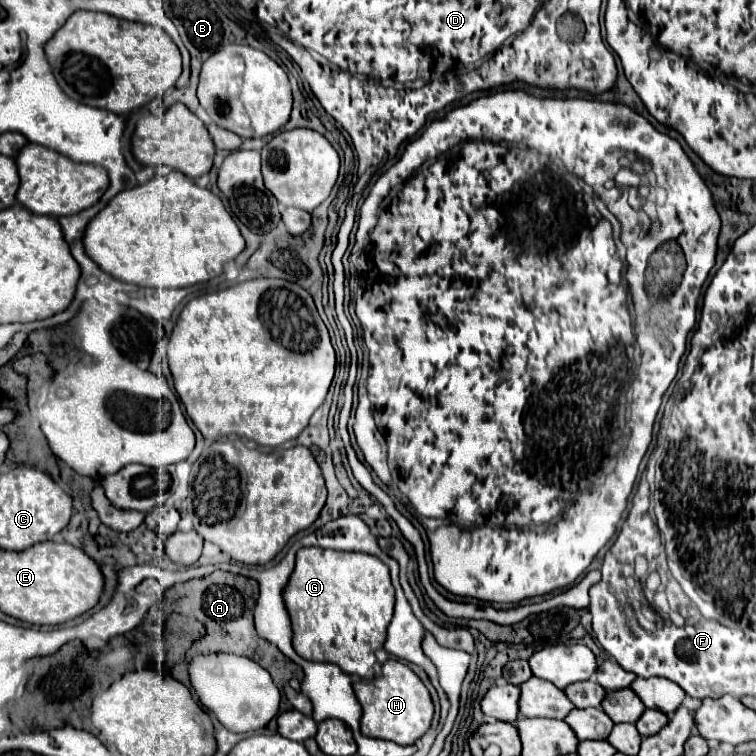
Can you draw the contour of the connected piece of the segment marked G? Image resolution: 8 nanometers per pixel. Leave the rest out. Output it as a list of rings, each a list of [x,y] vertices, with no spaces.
[[[304,547],[296,555],[296,569],[284,591],[294,629],[294,649],[308,661],[326,661],[338,665],[344,673],[374,679],[376,651],[384,647],[386,627],[394,615],[394,587],[390,583],[388,565],[368,553],[342,553],[320,547]]]

